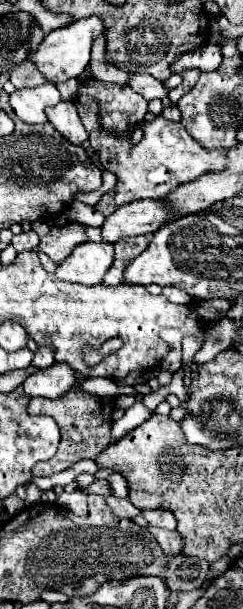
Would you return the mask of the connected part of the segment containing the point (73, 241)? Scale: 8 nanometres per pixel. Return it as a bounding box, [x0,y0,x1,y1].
[35,223,87,265]

